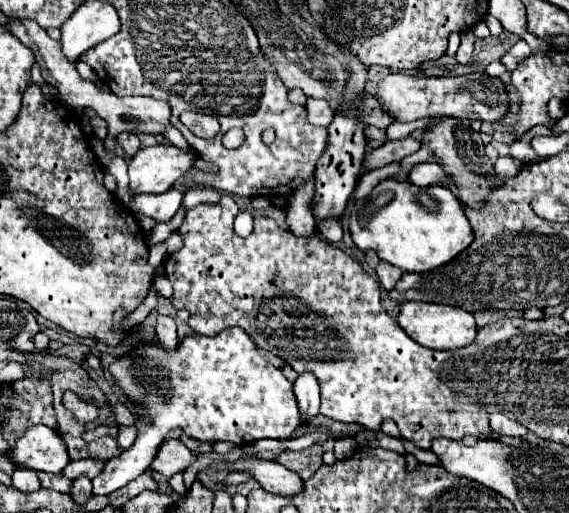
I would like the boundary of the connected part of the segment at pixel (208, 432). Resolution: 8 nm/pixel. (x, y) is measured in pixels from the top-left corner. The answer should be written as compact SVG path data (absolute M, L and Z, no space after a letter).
M225 328L215 338L193 334L173 352L167 352L161 344L145 344L119 358L109 370L137 408L139 438L127 452L111 458L107 468L93 478L91 492L95 496L109 496L143 474L161 442L175 428L207 444L231 442L243 446L261 438L289 438L303 424L293 386L279 368L259 356L257 346L241 328Z

